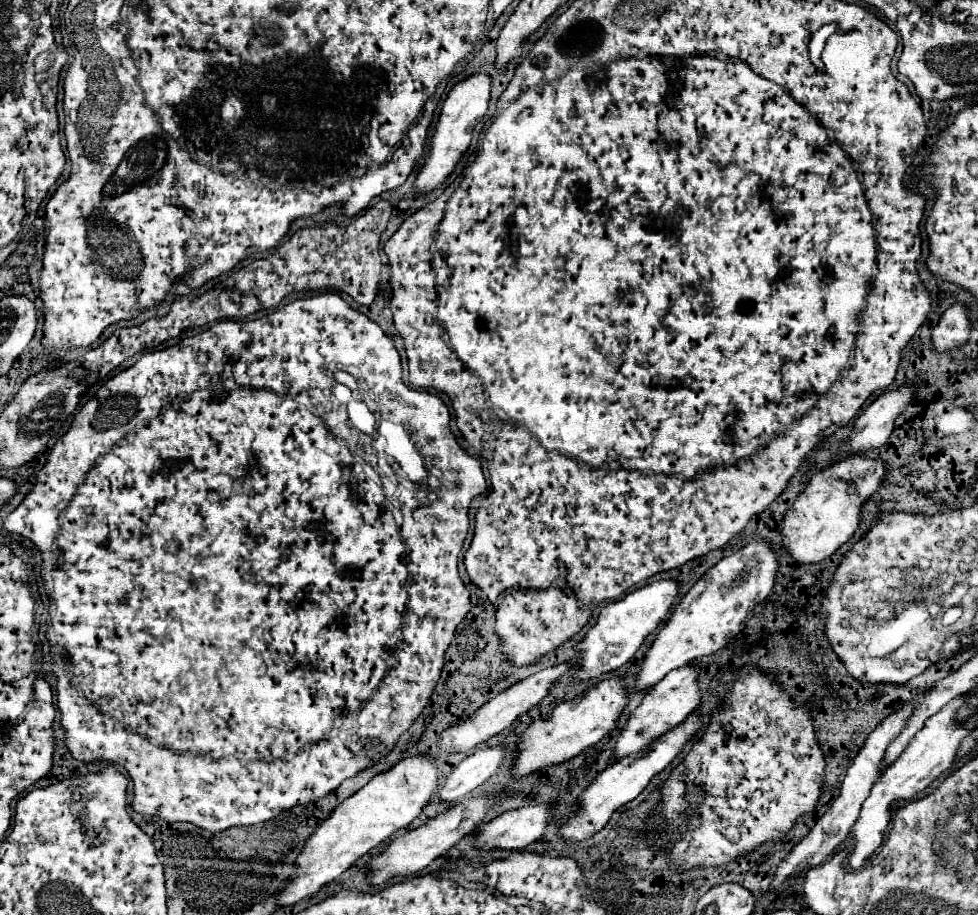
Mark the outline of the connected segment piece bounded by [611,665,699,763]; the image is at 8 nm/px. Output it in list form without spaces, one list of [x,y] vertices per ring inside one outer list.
[[[689,665],[689,667],[681,667],[671,671],[665,679],[661,679],[661,683],[657,683],[643,699],[643,703],[631,713],[631,717],[627,719],[627,725],[621,729],[617,743],[615,743],[615,751],[611,755],[613,763],[629,757],[629,755],[637,755],[641,751],[645,751],[645,747],[649,747],[657,737],[661,737],[663,733],[671,731],[673,727],[677,727],[679,723],[683,723],[683,719],[699,705],[699,687],[697,687],[697,675],[699,669]]]

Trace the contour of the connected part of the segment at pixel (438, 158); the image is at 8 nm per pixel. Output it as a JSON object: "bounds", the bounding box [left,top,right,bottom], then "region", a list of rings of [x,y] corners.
{"bounds":[415,73,491,195],"region":[[[477,73],[461,83],[457,83],[451,93],[447,95],[445,103],[443,103],[443,111],[439,117],[439,123],[435,127],[435,135],[431,139],[431,155],[425,159],[423,167],[417,173],[415,179],[415,195],[425,195],[435,191],[455,169],[455,165],[459,163],[461,155],[467,151],[469,143],[471,143],[471,131],[475,127],[475,123],[487,113],[487,105],[489,105],[489,93],[491,93],[491,77],[487,73]]]}

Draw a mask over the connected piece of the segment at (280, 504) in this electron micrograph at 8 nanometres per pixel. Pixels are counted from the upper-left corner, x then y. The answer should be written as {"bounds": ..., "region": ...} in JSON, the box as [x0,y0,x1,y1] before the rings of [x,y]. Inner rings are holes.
{"bounds":[5,293,487,833],"region":[[[317,293],[317,295],[311,295],[311,297],[303,297],[303,299],[295,299],[295,301],[289,301],[285,307],[277,309],[275,313],[263,317],[263,319],[257,319],[257,321],[219,321],[217,325],[213,325],[211,329],[199,333],[199,335],[193,335],[193,337],[187,337],[183,341],[179,341],[177,345],[173,347],[167,347],[163,351],[151,351],[147,355],[143,355],[133,367],[121,371],[115,379],[109,379],[105,381],[99,391],[95,393],[95,397],[91,401],[87,401],[81,411],[73,417],[71,421],[71,427],[69,431],[57,439],[57,443],[53,445],[53,449],[49,451],[47,455],[47,463],[43,465],[43,469],[37,473],[37,483],[35,487],[27,493],[27,497],[21,501],[21,505],[9,513],[5,517],[5,529],[9,533],[17,533],[29,541],[33,541],[37,545],[37,549],[40,550],[43,563],[41,565],[41,577],[45,581],[45,585],[49,585],[49,591],[51,591],[51,605],[49,608],[50,622],[49,630],[46,632],[46,637],[51,643],[51,657],[53,657],[53,669],[51,673],[57,675],[57,705],[59,705],[59,711],[61,711],[61,727],[65,731],[65,745],[67,749],[71,751],[71,755],[77,759],[77,761],[85,761],[85,763],[95,763],[95,761],[109,761],[109,763],[115,763],[115,765],[121,765],[125,767],[125,771],[129,773],[131,781],[133,781],[133,811],[137,813],[143,813],[143,815],[155,815],[155,817],[161,817],[163,821],[189,821],[201,829],[207,829],[211,833],[217,833],[217,831],[225,831],[229,827],[237,827],[237,825],[255,825],[255,823],[263,823],[263,821],[269,821],[273,817],[277,817],[281,811],[287,811],[295,805],[305,805],[309,801],[315,801],[319,797],[325,797],[329,795],[333,789],[337,789],[347,777],[355,777],[359,771],[363,771],[365,767],[371,767],[373,761],[377,763],[381,757],[385,757],[391,747],[397,743],[399,735],[405,733],[411,723],[421,715],[421,711],[425,709],[425,705],[429,703],[431,695],[433,695],[433,689],[441,677],[441,669],[443,669],[443,663],[445,663],[445,651],[449,649],[451,641],[453,641],[453,635],[455,635],[455,629],[457,625],[467,617],[467,613],[471,611],[471,593],[467,591],[459,571],[457,571],[457,559],[459,559],[459,553],[463,549],[463,543],[465,543],[465,535],[467,535],[467,529],[469,529],[469,503],[483,495],[487,491],[487,483],[485,483],[485,477],[483,477],[483,471],[481,471],[481,463],[479,459],[471,457],[463,447],[459,447],[455,435],[451,433],[449,429],[449,419],[451,419],[451,413],[447,409],[447,405],[441,401],[439,395],[433,395],[433,393],[425,393],[425,391],[415,391],[415,389],[409,389],[403,379],[401,379],[401,357],[393,345],[393,341],[383,333],[383,329],[371,321],[369,317],[361,315],[359,311],[351,309],[337,293]],[[213,351],[231,351],[231,355],[225,359],[227,363],[233,363],[233,369],[235,369],[235,381],[237,385],[241,385],[239,389],[221,389],[221,391],[213,391],[213,387],[209,389],[203,389],[203,391],[197,391],[201,387],[207,387],[209,383],[217,383],[221,379],[221,375],[213,375]],[[333,375],[336,383],[341,383],[345,387],[349,387],[353,391],[355,397],[359,397],[367,409],[373,413],[373,419],[377,423],[377,431],[373,431],[373,435],[383,435],[389,451],[387,451],[387,457],[393,459],[395,463],[399,463],[401,471],[405,473],[405,479],[412,479],[415,483],[419,483],[421,488],[416,492],[417,501],[421,501],[417,507],[409,509],[409,511],[403,511],[403,525],[401,525],[401,533],[397,531],[397,523],[393,519],[393,523],[389,523],[389,511],[385,511],[385,495],[381,495],[381,487],[377,487],[377,483],[373,483],[371,479],[365,479],[365,471],[361,467],[361,459],[357,459],[357,455],[353,455],[353,451],[349,451],[349,447],[345,447],[345,439],[339,439],[325,423],[325,419],[317,419],[307,407],[301,407],[295,399],[289,399],[289,397],[281,397],[281,395],[295,395],[295,391],[301,391],[301,389],[313,389],[313,387],[331,387],[333,383]],[[189,391],[195,391],[187,397],[181,397],[177,401],[173,401],[179,393],[189,393]],[[357,712],[357,727],[355,727],[355,733],[357,739],[349,737],[347,741],[337,741],[337,737],[341,737],[341,727],[343,727],[343,719],[347,715],[353,715]]]}

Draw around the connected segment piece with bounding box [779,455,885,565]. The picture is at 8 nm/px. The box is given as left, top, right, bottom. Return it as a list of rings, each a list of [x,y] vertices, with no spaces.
[[[865,455],[861,459],[837,461],[831,467],[811,475],[807,487],[797,495],[781,521],[781,547],[797,563],[821,563],[851,539],[859,527],[865,499],[879,491],[885,477],[885,465]]]

